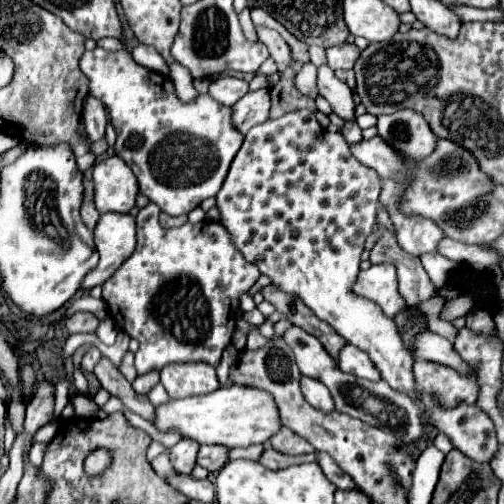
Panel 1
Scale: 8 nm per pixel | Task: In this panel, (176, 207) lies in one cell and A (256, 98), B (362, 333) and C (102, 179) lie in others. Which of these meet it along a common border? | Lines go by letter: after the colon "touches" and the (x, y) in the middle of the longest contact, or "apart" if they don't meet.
A: touches (233, 125)
B: touches (229, 167)
C: touches (136, 178)

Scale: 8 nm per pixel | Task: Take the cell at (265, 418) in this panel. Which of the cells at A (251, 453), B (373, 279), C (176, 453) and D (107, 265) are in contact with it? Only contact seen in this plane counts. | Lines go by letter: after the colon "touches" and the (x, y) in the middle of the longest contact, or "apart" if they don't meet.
A: touches (246, 446)
B: apart
C: touches (191, 439)
D: apart

